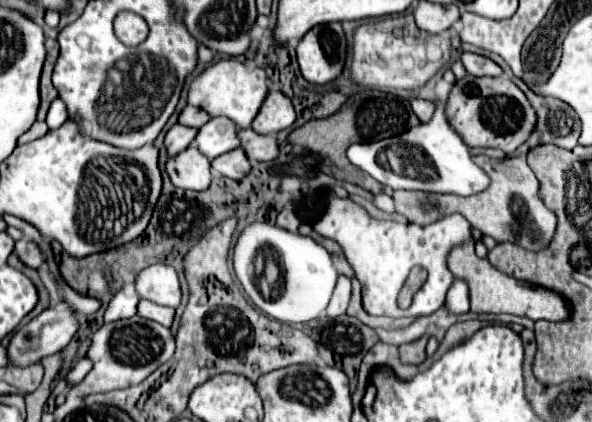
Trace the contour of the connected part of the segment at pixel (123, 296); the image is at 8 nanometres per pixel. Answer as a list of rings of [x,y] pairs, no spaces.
[[[127,283],[109,301],[103,319],[109,323],[109,321],[119,321],[119,319],[133,317],[137,313],[137,309],[135,309],[137,303],[139,303],[139,295],[135,291],[135,285],[133,283]]]

